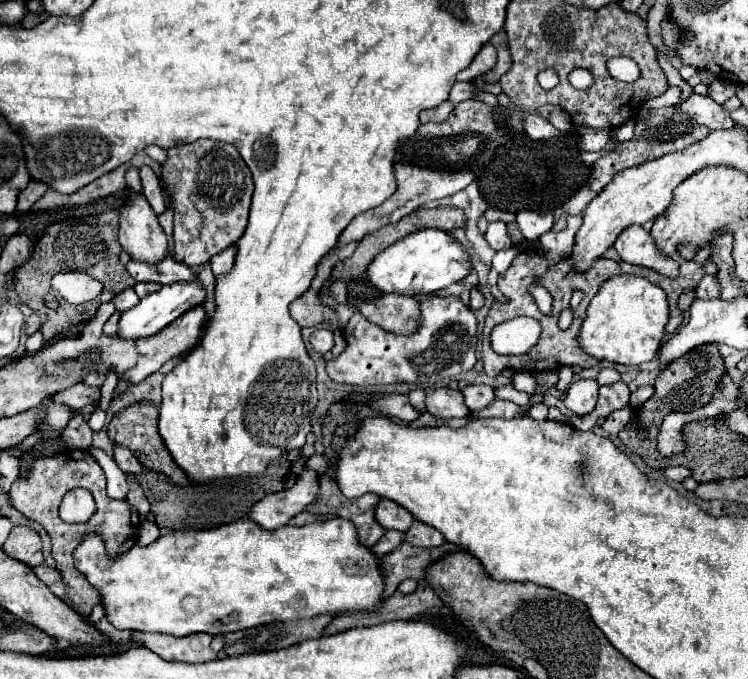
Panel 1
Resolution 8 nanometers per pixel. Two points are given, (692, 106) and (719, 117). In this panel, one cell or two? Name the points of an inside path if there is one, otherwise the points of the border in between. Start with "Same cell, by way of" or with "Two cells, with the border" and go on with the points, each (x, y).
Same cell, by way of (716, 111)

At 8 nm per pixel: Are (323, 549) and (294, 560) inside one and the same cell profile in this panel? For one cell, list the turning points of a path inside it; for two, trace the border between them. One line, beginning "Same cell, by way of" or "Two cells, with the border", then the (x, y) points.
Same cell, by way of (309, 552)

